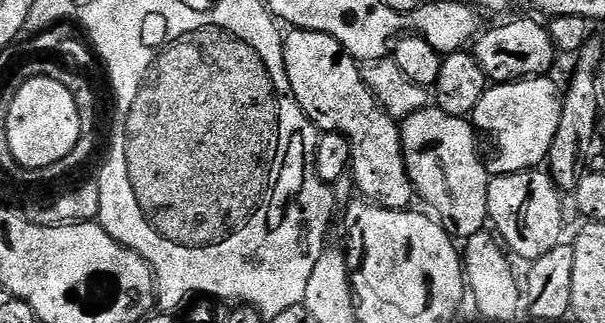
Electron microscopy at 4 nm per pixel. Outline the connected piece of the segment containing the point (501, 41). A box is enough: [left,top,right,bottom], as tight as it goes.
[472,17,556,83]

